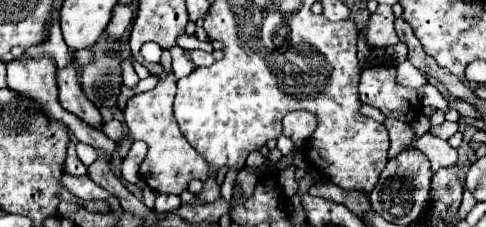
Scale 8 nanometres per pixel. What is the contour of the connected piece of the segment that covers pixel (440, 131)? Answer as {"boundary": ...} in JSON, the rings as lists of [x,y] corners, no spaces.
{"boundary":[[[444,121],[442,125],[430,127],[430,135],[440,137],[440,139],[450,139],[456,131],[458,131],[458,123],[450,123],[450,121]]]}

